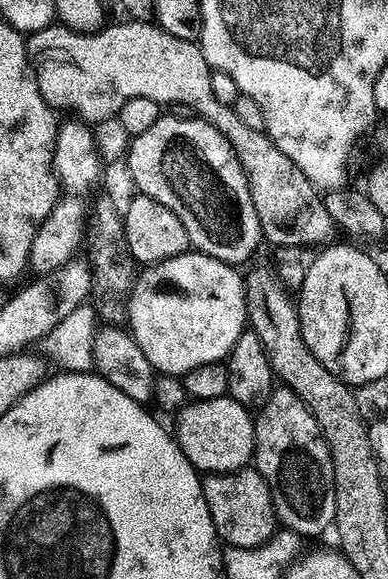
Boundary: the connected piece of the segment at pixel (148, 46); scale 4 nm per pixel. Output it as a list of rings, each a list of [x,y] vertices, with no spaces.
[[[156,22],[117,23],[106,25],[96,35],[80,35],[69,27],[50,25],[42,31],[34,31],[25,40],[25,51],[29,55],[29,64],[37,77],[37,84],[50,107],[58,112],[70,107],[78,120],[95,125],[104,119],[114,118],[131,97],[147,97],[162,105],[178,103],[181,107],[190,107],[194,116],[207,120],[223,133],[235,149],[243,169],[249,177],[249,188],[259,213],[259,225],[266,244],[274,243],[277,249],[317,249],[328,244],[335,234],[331,213],[327,213],[322,192],[293,164],[291,157],[274,145],[264,131],[256,131],[243,125],[233,112],[232,106],[220,103],[211,89],[213,71],[203,57],[200,46],[194,40],[175,37],[157,26]]]

